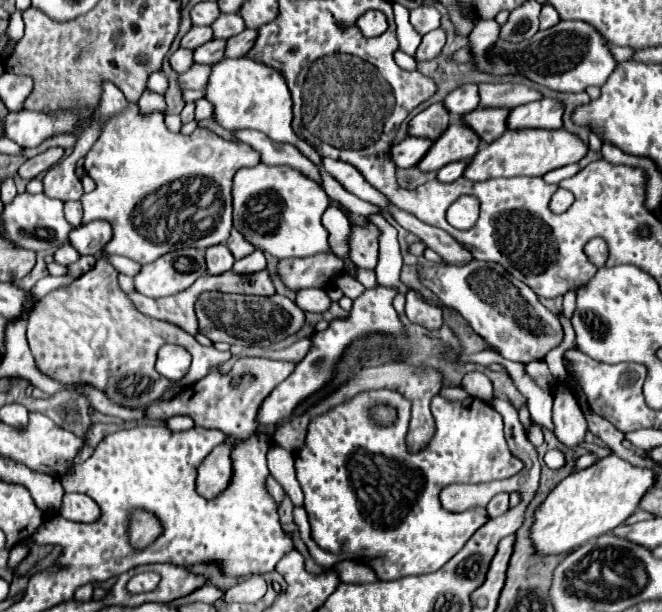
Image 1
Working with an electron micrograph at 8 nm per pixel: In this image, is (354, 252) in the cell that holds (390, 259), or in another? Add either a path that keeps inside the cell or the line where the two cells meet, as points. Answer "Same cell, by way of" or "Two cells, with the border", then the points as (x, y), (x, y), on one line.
Two cells, with the border (370, 219), (370, 222), (373, 222), (376, 226), (378, 226), (381, 232), (381, 236), (379, 237), (378, 263), (376, 264), (375, 269)

